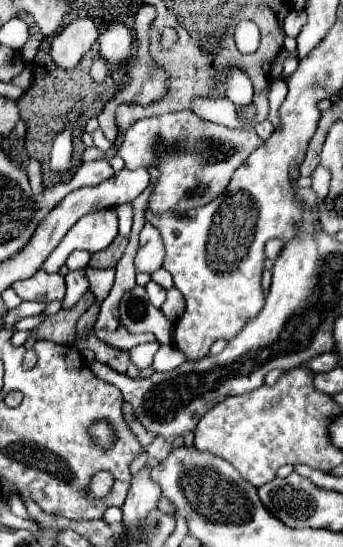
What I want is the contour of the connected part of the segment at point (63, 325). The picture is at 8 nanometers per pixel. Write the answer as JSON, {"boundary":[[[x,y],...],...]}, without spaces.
{"boundary":[[[84,295],[74,309],[70,311],[58,311],[56,315],[46,317],[38,327],[30,331],[30,337],[26,341],[26,349],[30,349],[36,341],[48,339],[62,345],[72,345],[76,339],[76,321],[78,317],[94,303],[94,295]]]}

